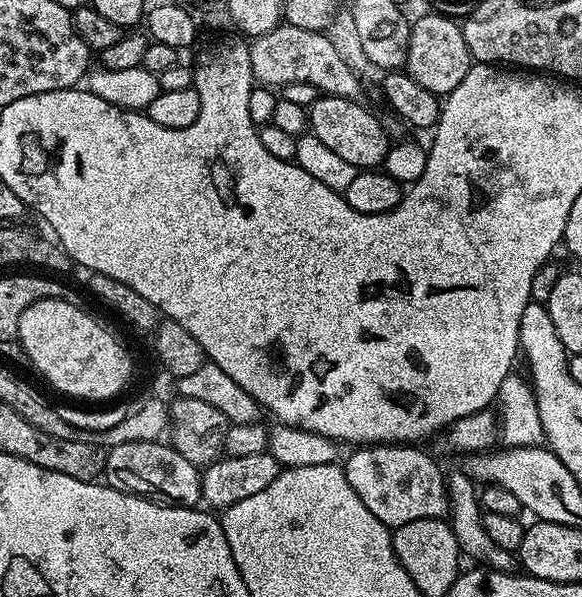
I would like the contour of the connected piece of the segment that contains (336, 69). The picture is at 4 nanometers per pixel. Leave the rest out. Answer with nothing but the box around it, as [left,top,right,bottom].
[249,24,363,102]

